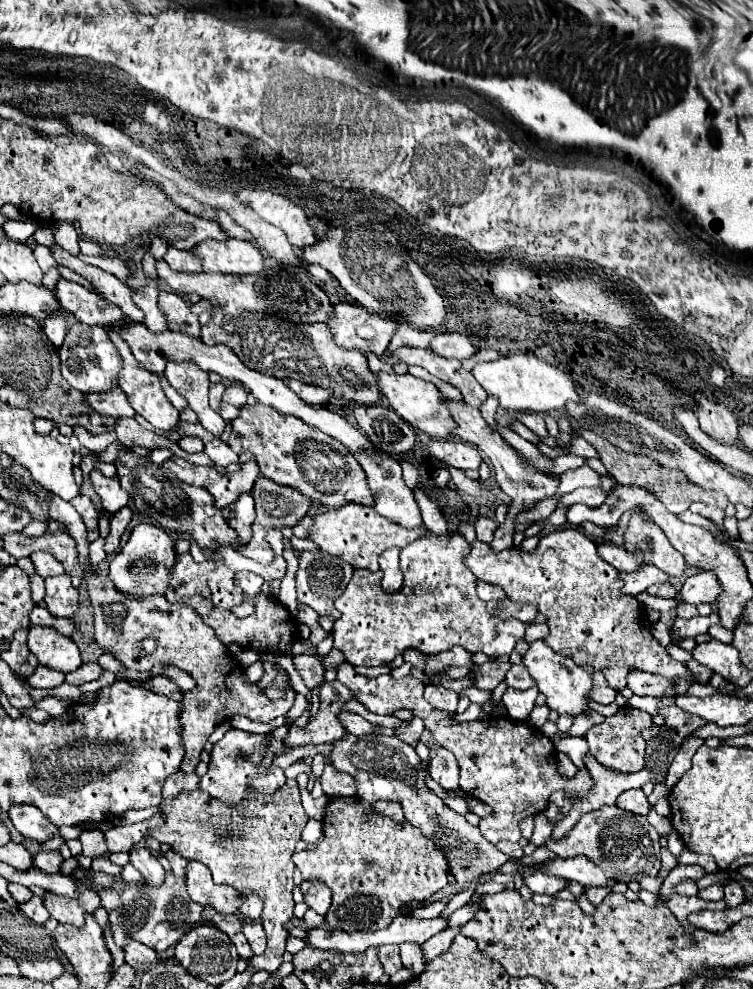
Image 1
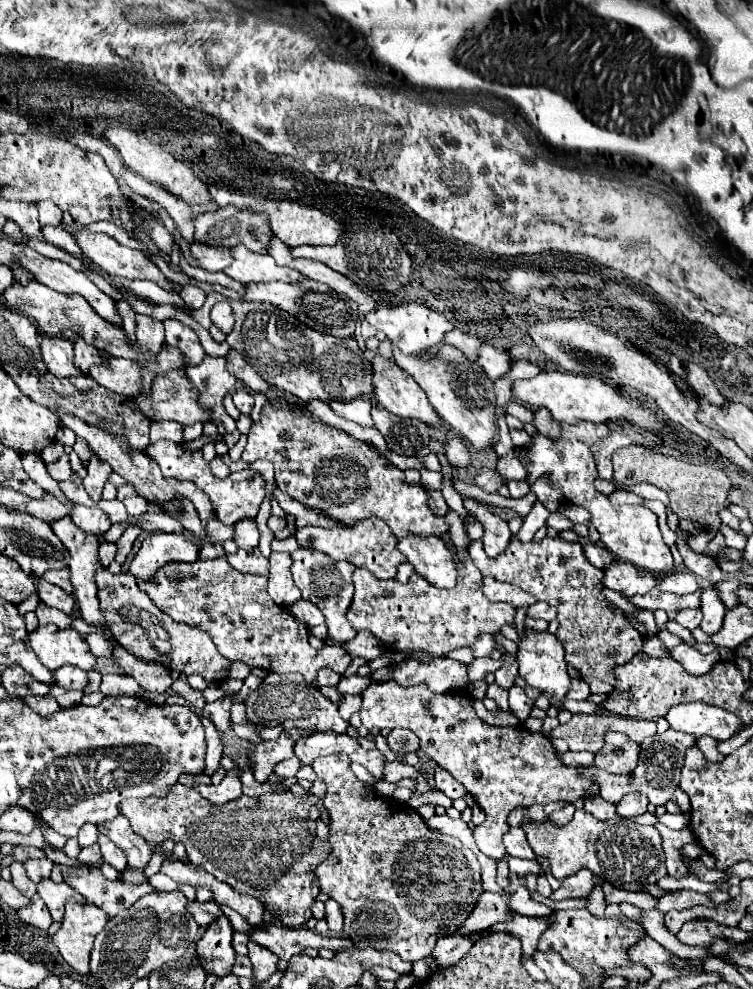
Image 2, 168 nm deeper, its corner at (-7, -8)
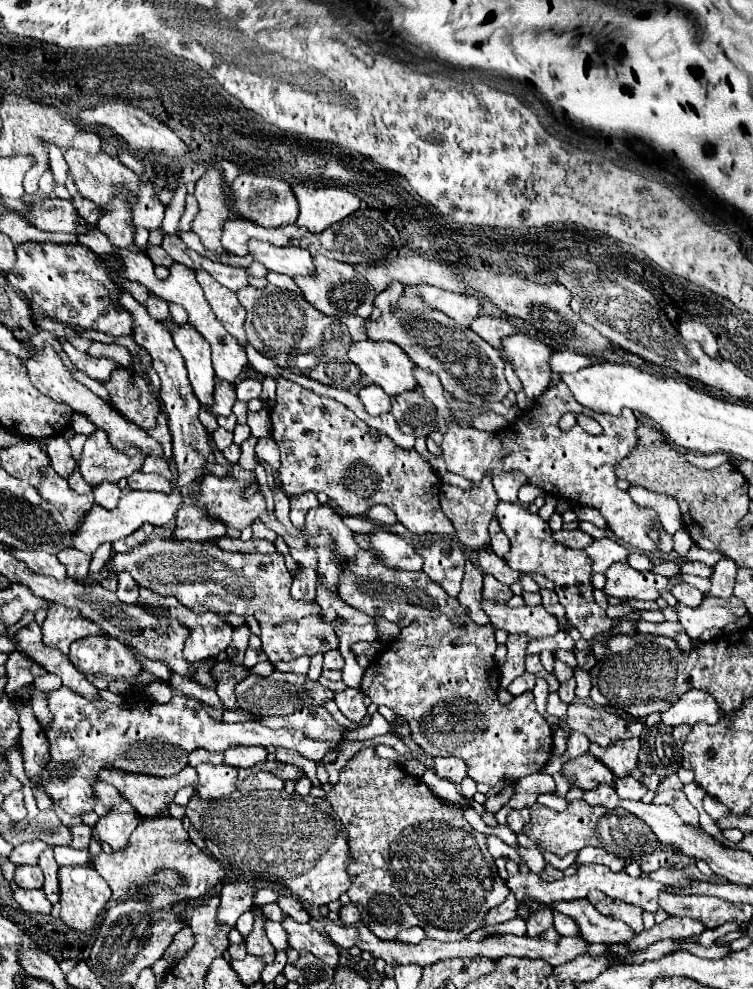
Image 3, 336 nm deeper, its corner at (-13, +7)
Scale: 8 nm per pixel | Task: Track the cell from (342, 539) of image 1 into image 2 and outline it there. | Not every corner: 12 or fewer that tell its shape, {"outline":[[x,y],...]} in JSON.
{"outline":[[378,517],[334,529],[306,525],[300,547],[396,577],[406,561]]}

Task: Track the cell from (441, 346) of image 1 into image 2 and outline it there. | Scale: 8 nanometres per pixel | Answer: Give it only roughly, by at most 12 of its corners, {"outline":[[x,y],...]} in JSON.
{"outline":[[482,345],[476,363],[490,379],[510,369],[510,357],[492,345]]}

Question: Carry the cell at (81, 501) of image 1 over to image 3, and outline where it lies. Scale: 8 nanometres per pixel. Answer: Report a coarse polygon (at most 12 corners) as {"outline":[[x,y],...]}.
{"outline":[[114,482],[94,488],[102,508],[114,508],[120,500],[120,488]]}

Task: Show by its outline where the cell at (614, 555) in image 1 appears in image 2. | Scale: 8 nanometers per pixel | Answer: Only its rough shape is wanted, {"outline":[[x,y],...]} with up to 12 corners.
{"outline":[[584,543],[588,561],[598,569],[614,563],[606,547]]}

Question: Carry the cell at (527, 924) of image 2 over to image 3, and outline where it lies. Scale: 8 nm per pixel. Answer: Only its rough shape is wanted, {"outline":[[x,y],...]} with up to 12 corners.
{"outline":[[588,900],[552,904],[576,920],[588,942],[614,944],[634,936]]}

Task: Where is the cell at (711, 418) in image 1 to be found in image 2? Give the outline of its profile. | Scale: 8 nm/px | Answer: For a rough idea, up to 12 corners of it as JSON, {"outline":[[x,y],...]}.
{"outline":[[690,363],[686,381],[702,399],[724,407],[726,399],[718,393],[708,373]]}

